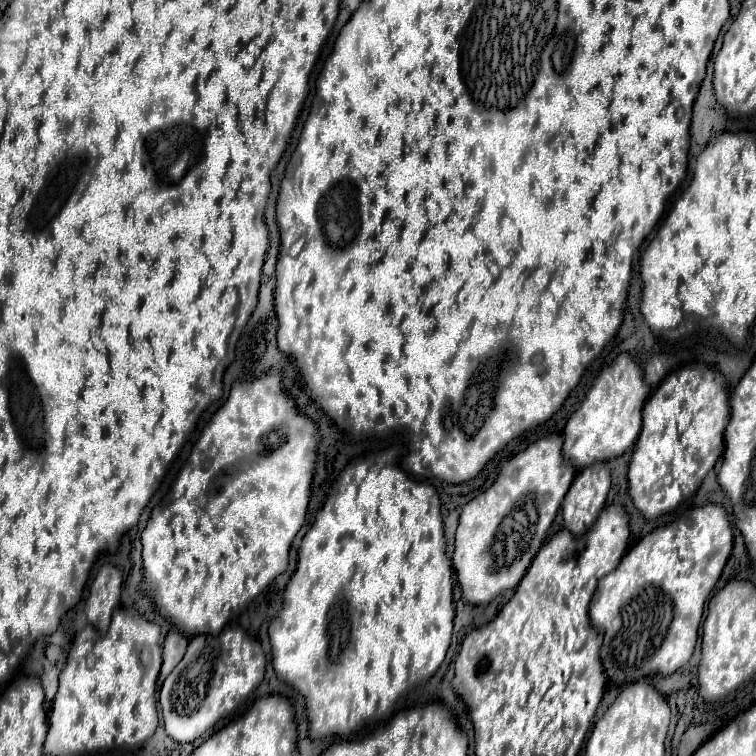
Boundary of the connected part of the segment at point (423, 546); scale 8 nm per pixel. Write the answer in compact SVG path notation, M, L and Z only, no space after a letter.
M386 450L384 456L372 456L358 458L350 462L342 471L338 479L332 484L324 506L318 510L318 516L312 524L312 528L306 532L300 550L298 550L298 568L284 590L284 604L278 612L276 620L270 624L270 644L272 644L272 664L280 680L290 684L294 690L298 690L304 696L306 702L306 718L308 718L308 734L310 738L326 738L326 736L338 736L348 738L358 734L364 726L370 722L382 722L384 718L392 714L394 702L402 692L406 692L410 686L418 686L422 682L428 682L432 674L442 664L450 638L452 638L452 618L454 618L454 606L452 606L452 566L446 558L446 540L444 540L444 526L442 526L442 514L440 514L440 498L434 490L434 486L426 482L414 480L398 462L400 462L398 450Z

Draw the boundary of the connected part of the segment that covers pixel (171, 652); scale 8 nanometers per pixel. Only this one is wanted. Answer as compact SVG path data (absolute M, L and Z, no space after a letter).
M178 630L168 632L164 646L162 646L164 664L162 664L162 670L160 670L160 680L164 680L172 672L172 668L182 660L186 646L188 646L188 638L182 632L178 632Z

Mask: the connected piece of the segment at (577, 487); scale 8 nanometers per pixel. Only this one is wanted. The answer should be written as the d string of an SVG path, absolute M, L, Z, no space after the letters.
M596 462L578 472L562 504L564 526L574 536L582 536L586 530L592 528L598 512L604 508L608 490L610 472L604 462Z

